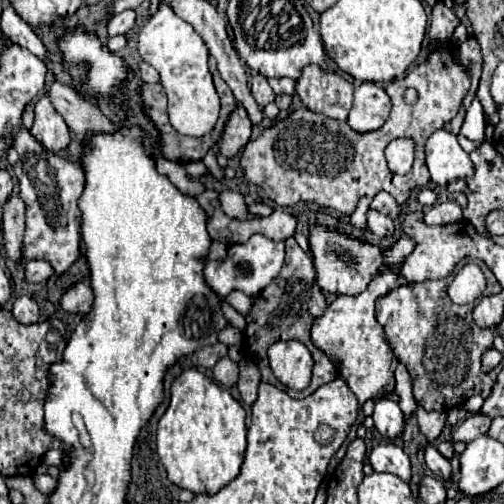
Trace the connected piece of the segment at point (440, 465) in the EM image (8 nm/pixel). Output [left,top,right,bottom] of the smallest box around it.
[424,445,452,479]

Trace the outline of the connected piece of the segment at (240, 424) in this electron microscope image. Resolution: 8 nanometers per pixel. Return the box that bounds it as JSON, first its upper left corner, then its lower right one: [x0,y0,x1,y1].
[156,369,246,493]

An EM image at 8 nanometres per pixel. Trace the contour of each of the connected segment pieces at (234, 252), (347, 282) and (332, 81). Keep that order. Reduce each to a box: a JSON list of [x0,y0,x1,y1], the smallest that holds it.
[[204,235,284,297],[308,223,382,295],[296,65,352,121]]

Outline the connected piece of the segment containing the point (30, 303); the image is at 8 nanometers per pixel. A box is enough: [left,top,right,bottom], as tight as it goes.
[12,295,40,325]

